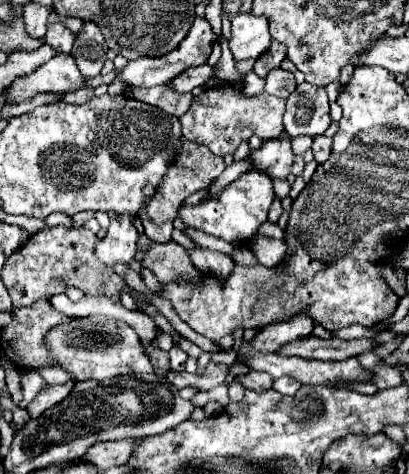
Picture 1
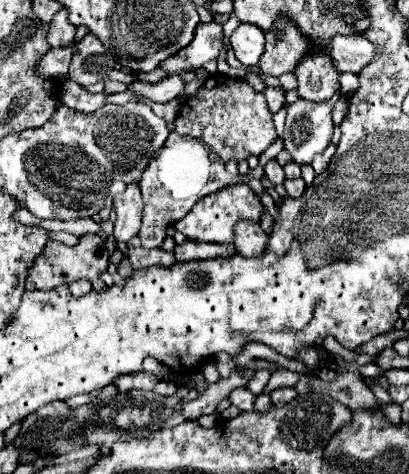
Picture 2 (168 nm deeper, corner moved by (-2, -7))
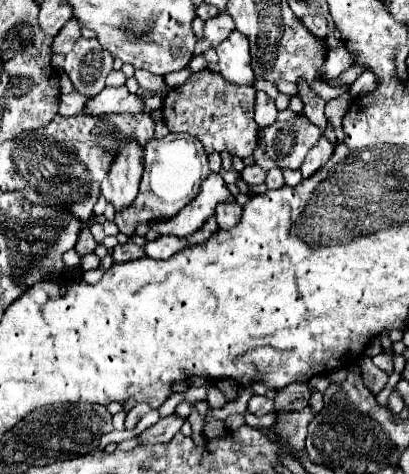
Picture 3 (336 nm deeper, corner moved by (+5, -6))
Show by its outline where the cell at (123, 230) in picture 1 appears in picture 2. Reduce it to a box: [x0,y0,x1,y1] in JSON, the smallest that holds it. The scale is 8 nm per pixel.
[114,181,142,243]

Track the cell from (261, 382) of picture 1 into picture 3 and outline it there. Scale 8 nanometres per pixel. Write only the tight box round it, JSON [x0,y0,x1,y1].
[207,386,227,408]

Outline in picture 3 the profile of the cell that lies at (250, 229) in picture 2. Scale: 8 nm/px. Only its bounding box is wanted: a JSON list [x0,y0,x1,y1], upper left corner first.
[217,202,241,228]

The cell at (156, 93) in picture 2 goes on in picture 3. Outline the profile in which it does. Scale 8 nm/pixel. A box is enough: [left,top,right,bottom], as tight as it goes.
[85,86,145,114]

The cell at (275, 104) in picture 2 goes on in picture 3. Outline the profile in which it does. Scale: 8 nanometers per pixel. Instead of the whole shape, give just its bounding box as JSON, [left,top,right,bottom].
[255,92,277,128]

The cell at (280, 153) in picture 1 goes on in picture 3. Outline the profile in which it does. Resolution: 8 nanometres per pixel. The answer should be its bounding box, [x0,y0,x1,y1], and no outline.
[241,164,267,186]

